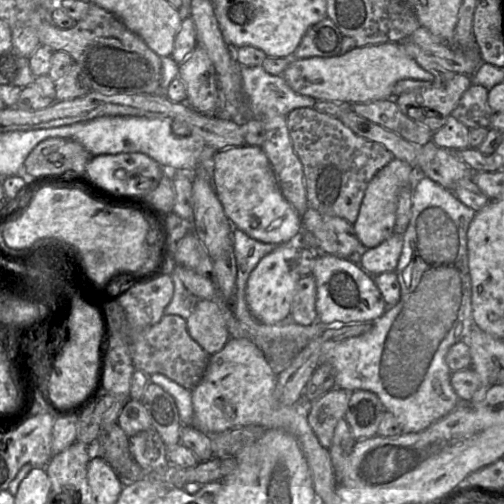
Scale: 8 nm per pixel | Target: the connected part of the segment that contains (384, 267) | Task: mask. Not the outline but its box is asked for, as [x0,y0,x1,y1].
[359,233,402,276]

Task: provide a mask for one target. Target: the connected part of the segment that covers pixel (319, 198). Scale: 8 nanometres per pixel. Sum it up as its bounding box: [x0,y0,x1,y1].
[287,107,394,224]

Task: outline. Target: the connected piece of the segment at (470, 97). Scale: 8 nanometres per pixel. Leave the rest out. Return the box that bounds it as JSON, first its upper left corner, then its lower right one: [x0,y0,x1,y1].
[451,84,490,129]

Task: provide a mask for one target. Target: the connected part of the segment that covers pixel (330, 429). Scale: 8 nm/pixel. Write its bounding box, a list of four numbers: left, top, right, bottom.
[307,387,351,450]

